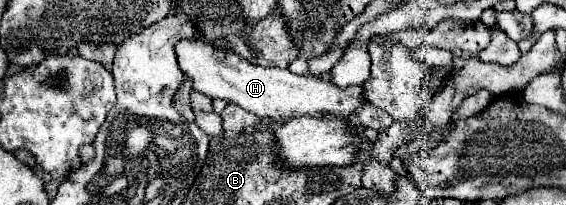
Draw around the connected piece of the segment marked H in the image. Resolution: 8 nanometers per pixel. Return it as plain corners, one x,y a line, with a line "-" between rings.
183,40
177,44
177,58
183,74
193,82
193,90
241,106
259,118
269,118
271,124
287,122
293,116
319,116
335,114
341,118
353,116
363,104
367,104
363,86
339,88
331,80
319,80
313,76
297,76
291,70
263,68
249,64
235,52
221,52
203,40

